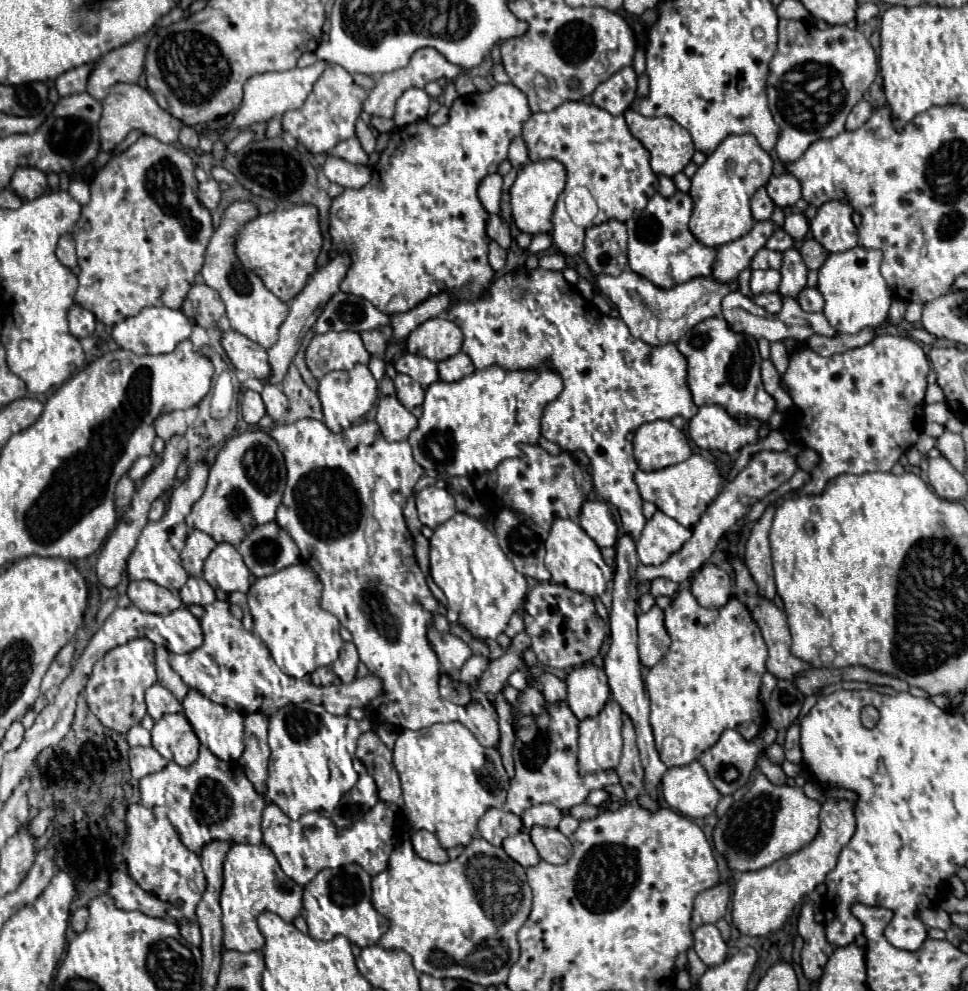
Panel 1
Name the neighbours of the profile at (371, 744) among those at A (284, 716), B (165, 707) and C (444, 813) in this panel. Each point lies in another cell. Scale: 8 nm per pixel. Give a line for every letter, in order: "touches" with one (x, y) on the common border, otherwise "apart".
A: touches (357, 745)
B: apart
C: touches (393, 762)

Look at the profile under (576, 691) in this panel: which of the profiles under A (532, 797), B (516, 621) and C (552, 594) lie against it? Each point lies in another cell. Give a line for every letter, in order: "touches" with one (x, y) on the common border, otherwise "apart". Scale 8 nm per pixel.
A: touches (571, 710)
B: apart
C: touches (580, 665)

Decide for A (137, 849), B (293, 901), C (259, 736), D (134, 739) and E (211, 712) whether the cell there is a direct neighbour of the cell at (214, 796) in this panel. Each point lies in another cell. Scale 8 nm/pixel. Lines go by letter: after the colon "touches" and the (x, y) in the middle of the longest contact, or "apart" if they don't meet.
A: touches (173, 826)
B: touches (247, 843)
C: touches (249, 779)
D: apart
E: touches (216, 755)

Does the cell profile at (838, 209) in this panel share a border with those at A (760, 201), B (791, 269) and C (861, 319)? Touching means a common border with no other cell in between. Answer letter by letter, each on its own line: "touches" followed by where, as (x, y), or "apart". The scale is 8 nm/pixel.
A: apart
B: apart
C: touches (845, 250)

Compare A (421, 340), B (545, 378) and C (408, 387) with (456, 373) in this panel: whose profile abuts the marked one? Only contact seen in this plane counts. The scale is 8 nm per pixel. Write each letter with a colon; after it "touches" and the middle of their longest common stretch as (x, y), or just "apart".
A: touches (449, 357)
B: touches (456, 379)
C: apart

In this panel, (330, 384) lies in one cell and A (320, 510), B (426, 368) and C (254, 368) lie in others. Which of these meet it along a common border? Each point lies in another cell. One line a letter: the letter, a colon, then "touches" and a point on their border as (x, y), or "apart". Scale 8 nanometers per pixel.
A: touches (342, 429)
B: apart
C: apart

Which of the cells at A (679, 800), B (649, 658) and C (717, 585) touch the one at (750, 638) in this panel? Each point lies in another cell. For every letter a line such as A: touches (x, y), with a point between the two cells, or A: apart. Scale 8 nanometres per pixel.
A: touches (683, 765)
B: touches (669, 644)
C: touches (707, 607)

